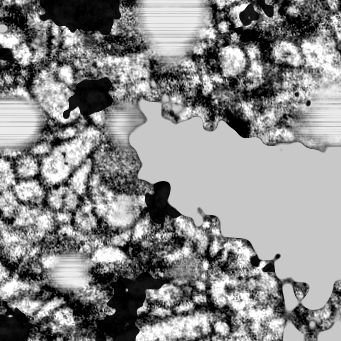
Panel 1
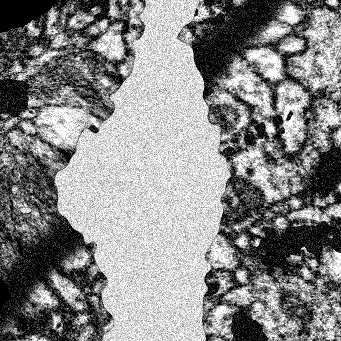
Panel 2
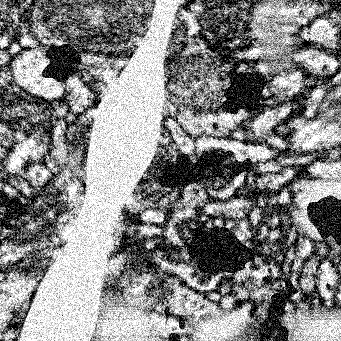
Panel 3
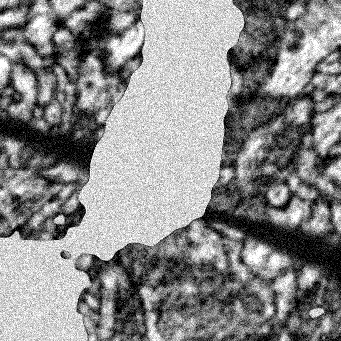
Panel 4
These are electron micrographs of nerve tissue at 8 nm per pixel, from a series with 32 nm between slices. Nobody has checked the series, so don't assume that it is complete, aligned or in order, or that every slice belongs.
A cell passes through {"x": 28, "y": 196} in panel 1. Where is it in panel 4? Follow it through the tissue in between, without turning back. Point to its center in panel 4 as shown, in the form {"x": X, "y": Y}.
{"x": 323, "y": 220}

